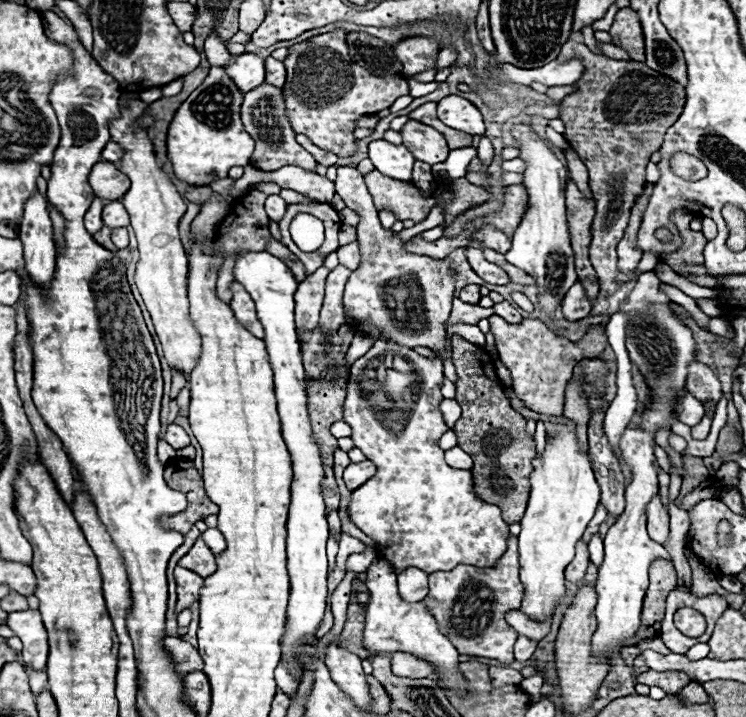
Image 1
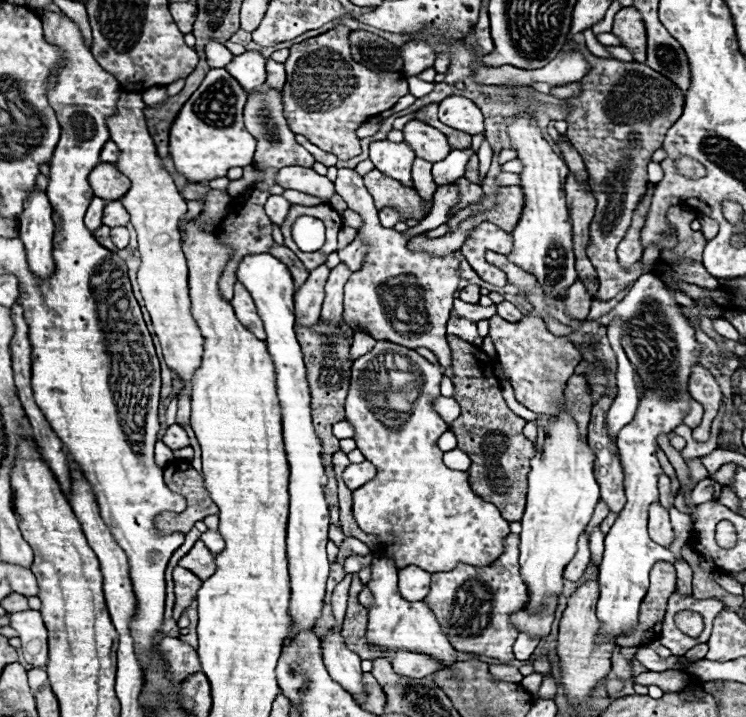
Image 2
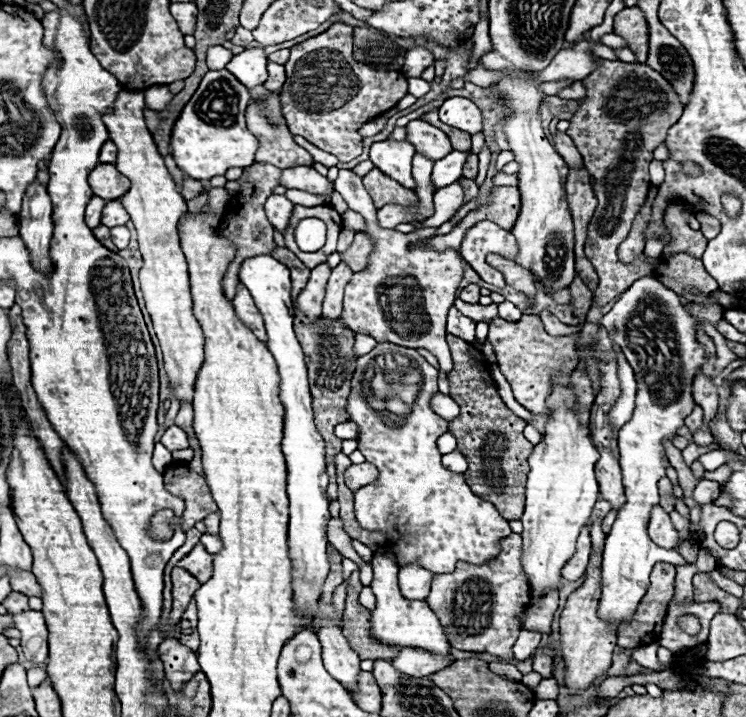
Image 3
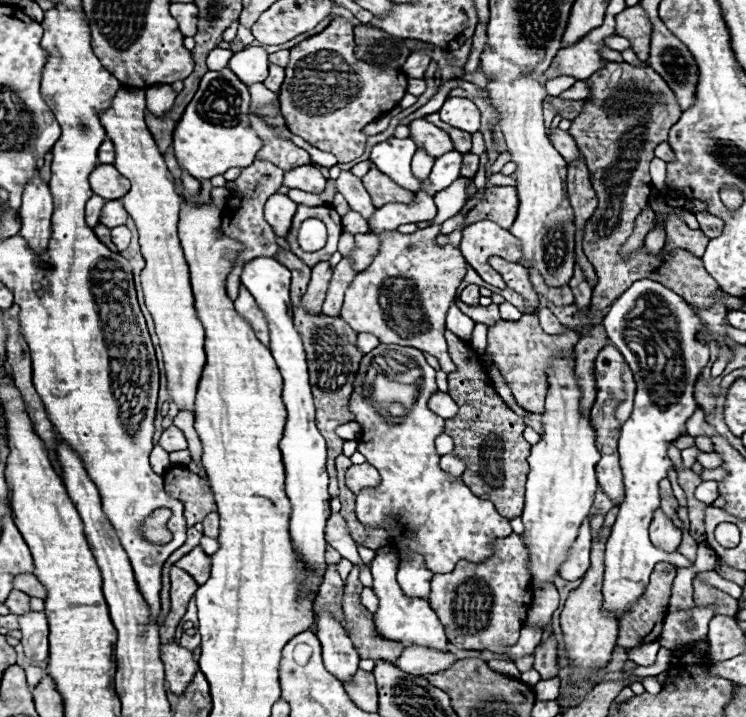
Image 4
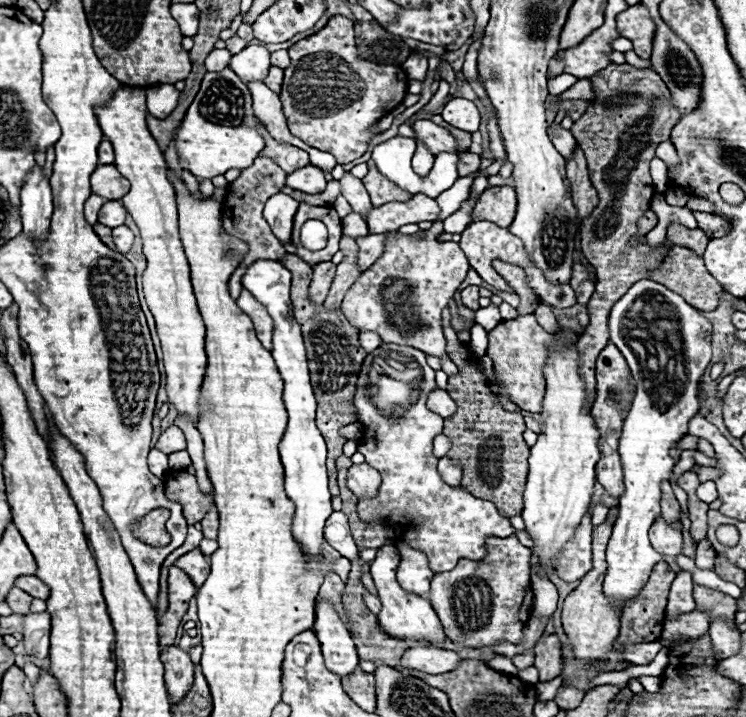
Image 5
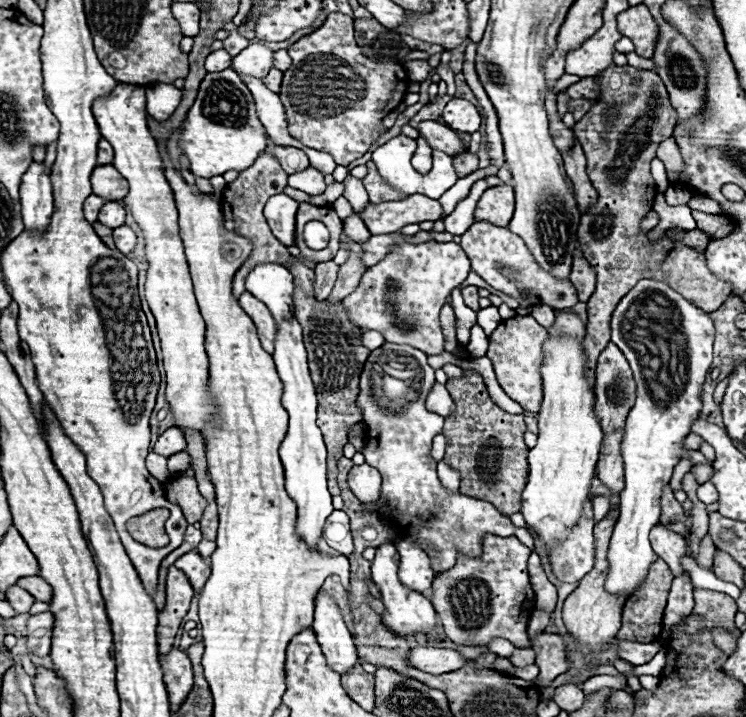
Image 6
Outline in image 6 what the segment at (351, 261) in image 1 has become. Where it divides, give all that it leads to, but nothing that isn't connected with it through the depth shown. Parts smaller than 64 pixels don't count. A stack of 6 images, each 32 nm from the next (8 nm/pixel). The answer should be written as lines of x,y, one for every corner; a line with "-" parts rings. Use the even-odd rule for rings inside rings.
400,232
396,234
378,234
378,236
370,236
366,242
362,242
362,264
366,264
368,268
374,266
380,258
384,258
390,252
390,246
394,242
400,242
402,236

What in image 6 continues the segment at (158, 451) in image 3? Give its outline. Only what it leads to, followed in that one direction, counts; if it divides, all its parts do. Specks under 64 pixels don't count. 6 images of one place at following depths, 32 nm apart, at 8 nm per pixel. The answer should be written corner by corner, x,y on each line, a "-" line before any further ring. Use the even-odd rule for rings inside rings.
150,452
150,454
148,454
146,466
148,466
150,474
152,474
154,478
158,478
160,482
164,482
164,480
170,476
168,466
166,466
166,458
160,456
160,454
156,454
156,452

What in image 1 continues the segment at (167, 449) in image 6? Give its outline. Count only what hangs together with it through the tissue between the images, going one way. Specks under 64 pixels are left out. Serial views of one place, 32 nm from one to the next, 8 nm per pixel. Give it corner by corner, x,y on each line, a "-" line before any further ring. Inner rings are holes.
170,424
170,426
168,426
164,440
166,440
168,444
172,444
176,450
190,444
190,436
188,436
186,430
184,430
182,426
178,426
178,424

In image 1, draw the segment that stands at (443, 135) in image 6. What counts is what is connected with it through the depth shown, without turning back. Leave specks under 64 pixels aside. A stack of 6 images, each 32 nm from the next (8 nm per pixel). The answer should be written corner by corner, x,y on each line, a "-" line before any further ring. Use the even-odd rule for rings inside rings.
408,120
400,130
400,134
402,134
402,144
414,154
416,160
422,160
430,166
446,160
450,148
446,146
444,136
432,126

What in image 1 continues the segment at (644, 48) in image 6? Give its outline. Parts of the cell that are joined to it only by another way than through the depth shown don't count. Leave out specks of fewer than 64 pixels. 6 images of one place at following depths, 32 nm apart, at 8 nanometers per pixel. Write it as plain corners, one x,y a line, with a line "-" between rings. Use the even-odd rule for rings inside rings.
620,8
612,28
608,30
612,44
626,50
628,56
636,62
644,62
644,34
640,28
638,14
630,8

